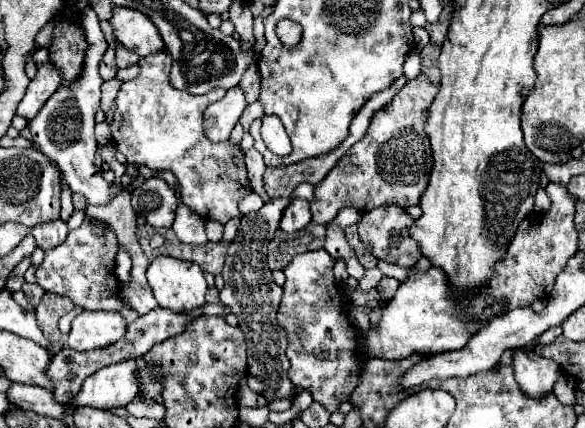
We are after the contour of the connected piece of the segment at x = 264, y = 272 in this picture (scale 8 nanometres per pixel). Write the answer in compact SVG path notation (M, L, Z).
M299 184L289 198L273 198L267 200L265 206L257 212L249 212L241 218L239 232L235 240L231 242L227 254L225 254L225 266L221 276L225 278L225 286L219 292L221 302L231 308L231 312L237 316L241 330L245 332L247 340L247 356L249 356L249 374L255 376L257 380L263 382L263 392L261 396L267 398L267 402L279 400L279 398L291 398L293 384L287 376L289 370L289 360L285 356L287 348L287 336L277 324L277 308L281 302L283 288L273 282L271 270L265 260L267 244L273 240L275 232L279 230L279 220L283 216L283 210L295 200L295 198L305 198L313 200L313 186L311 184Z

